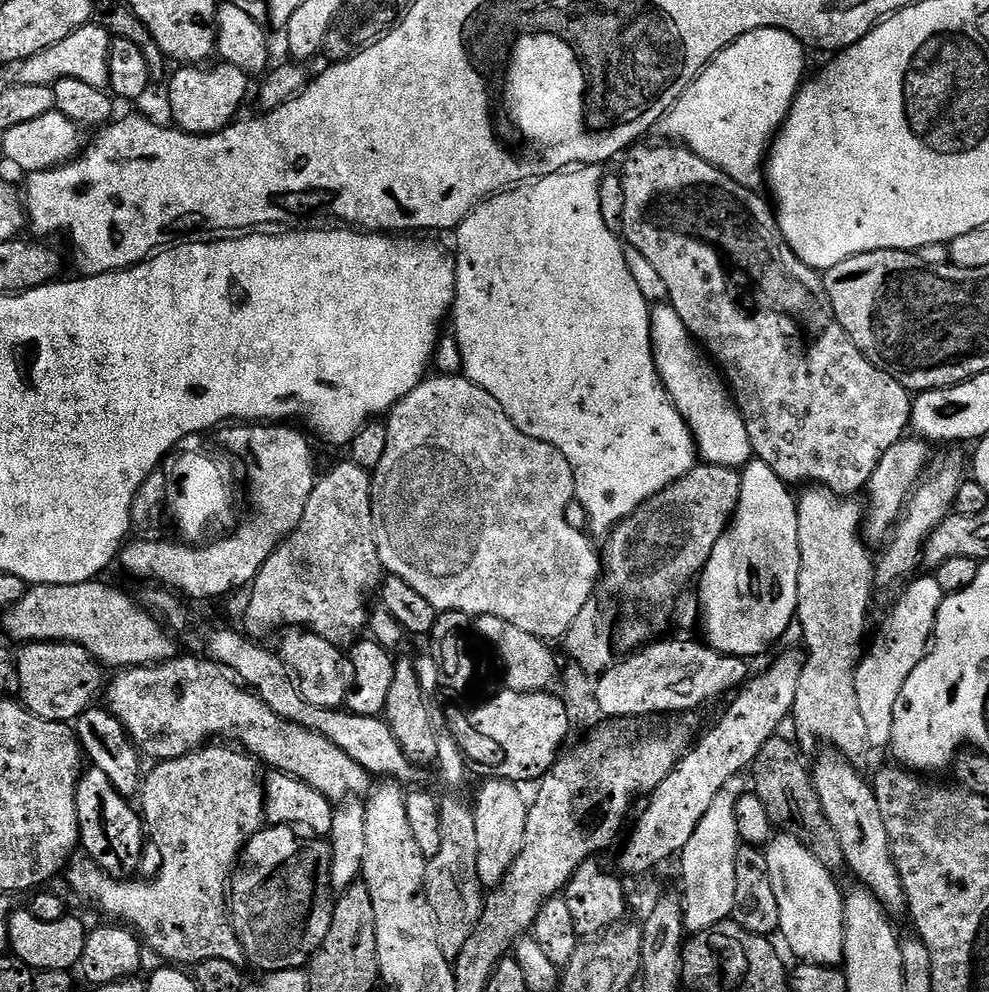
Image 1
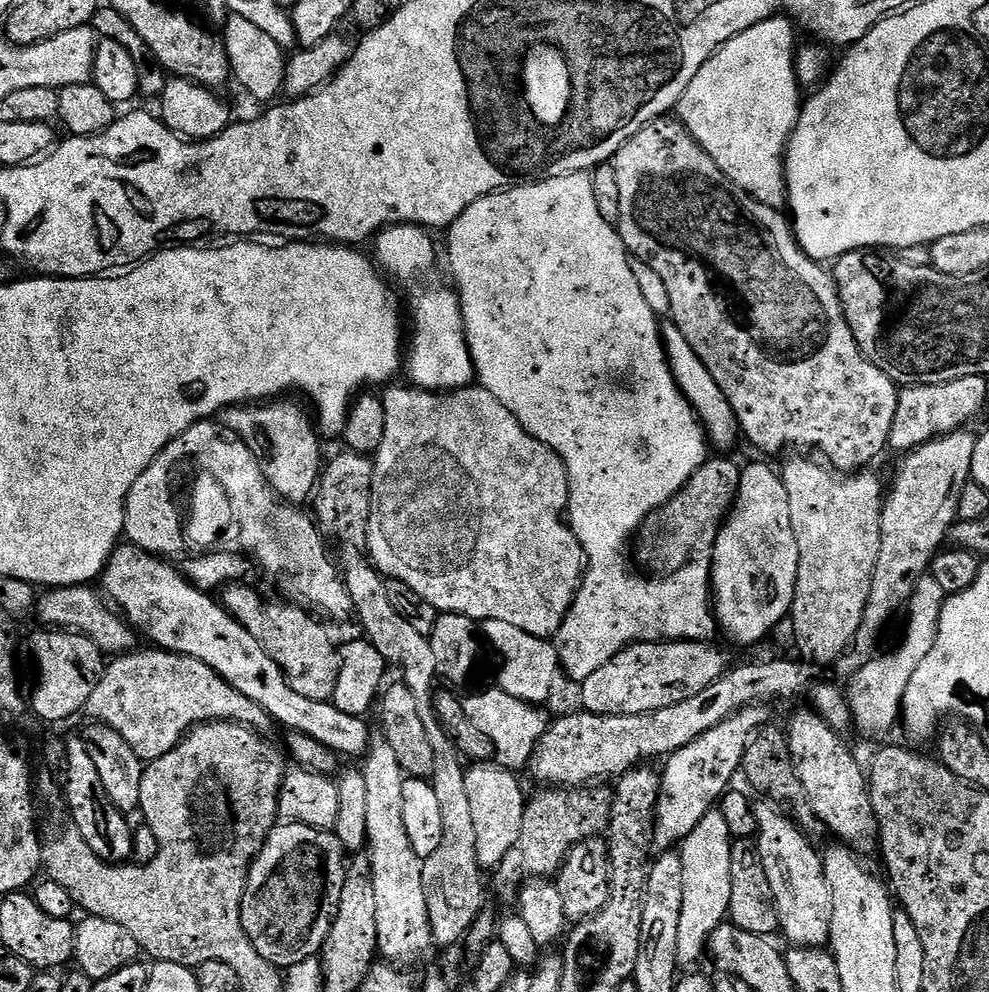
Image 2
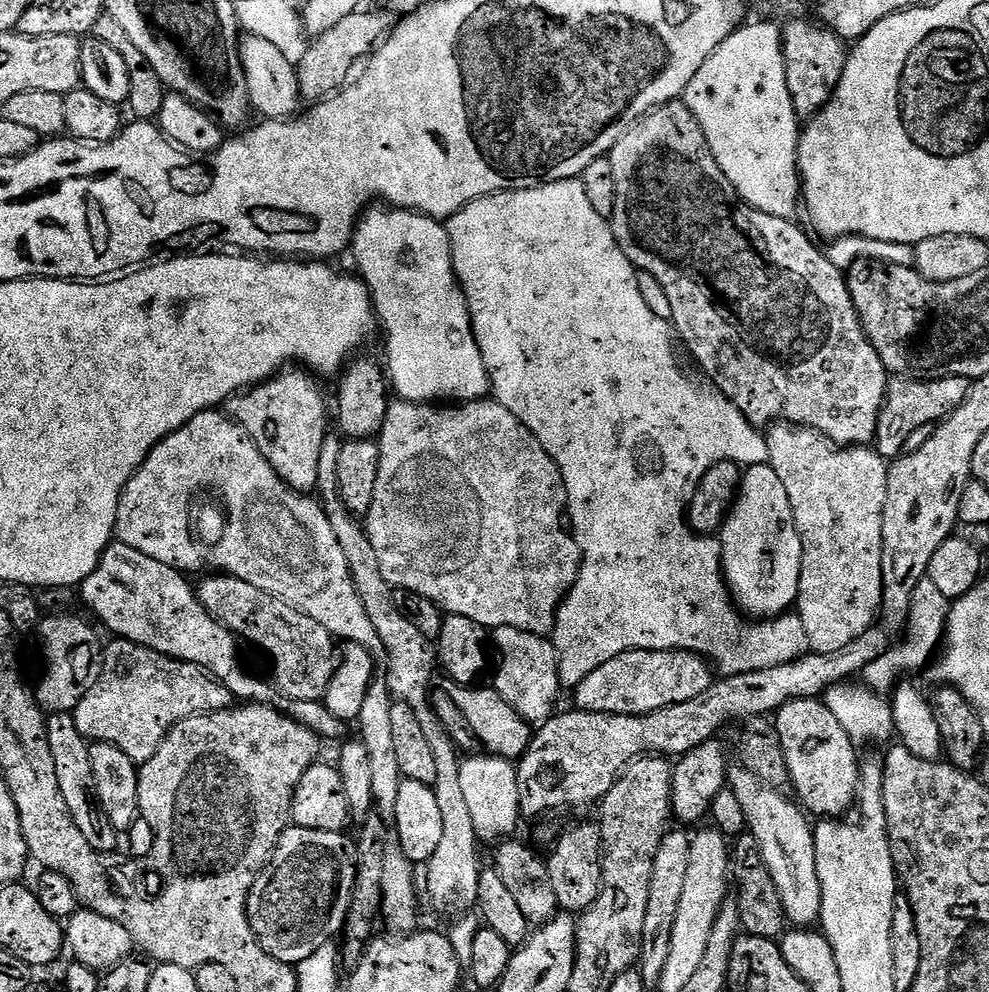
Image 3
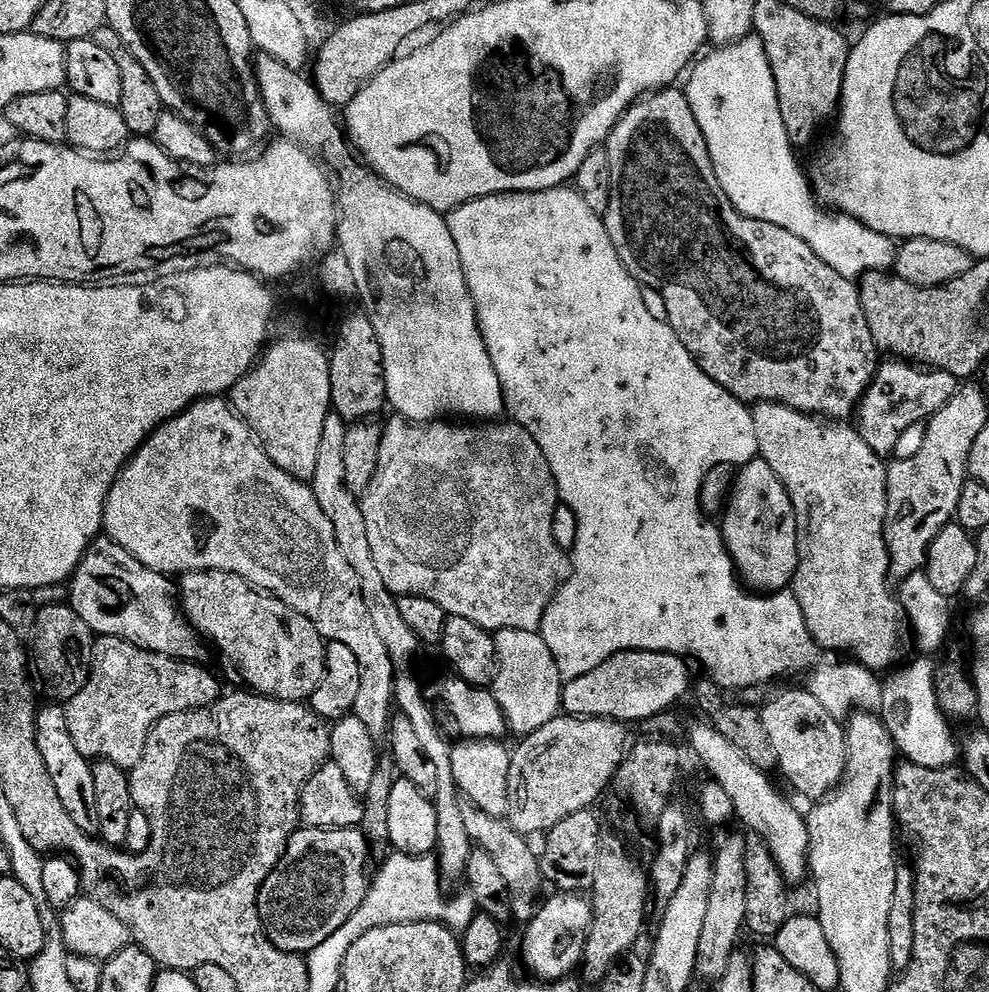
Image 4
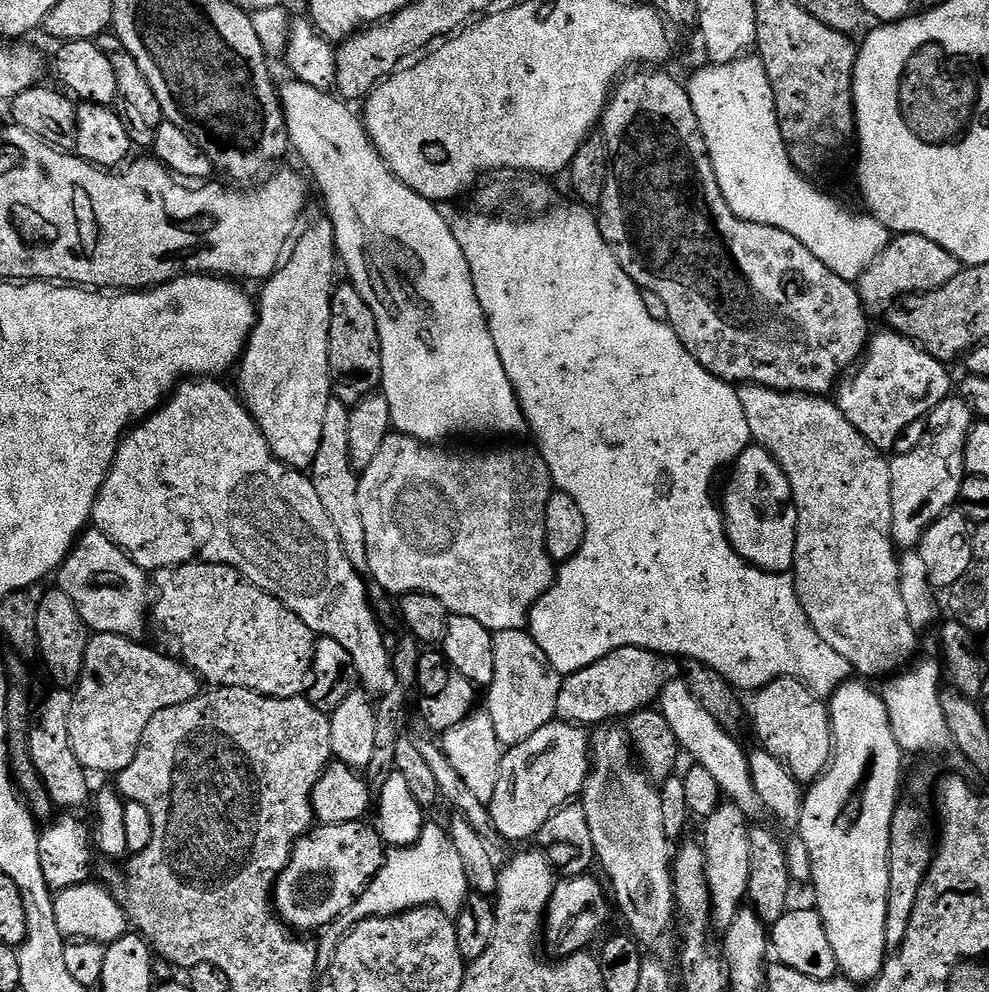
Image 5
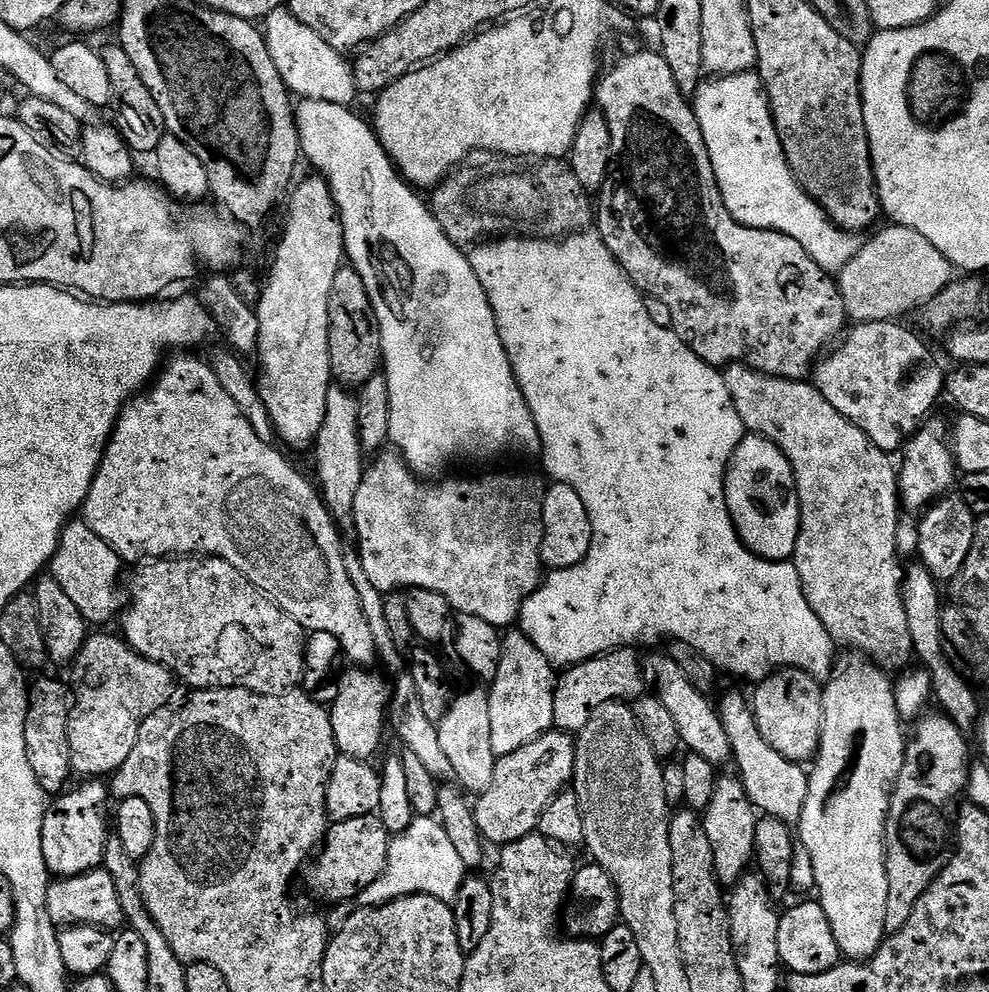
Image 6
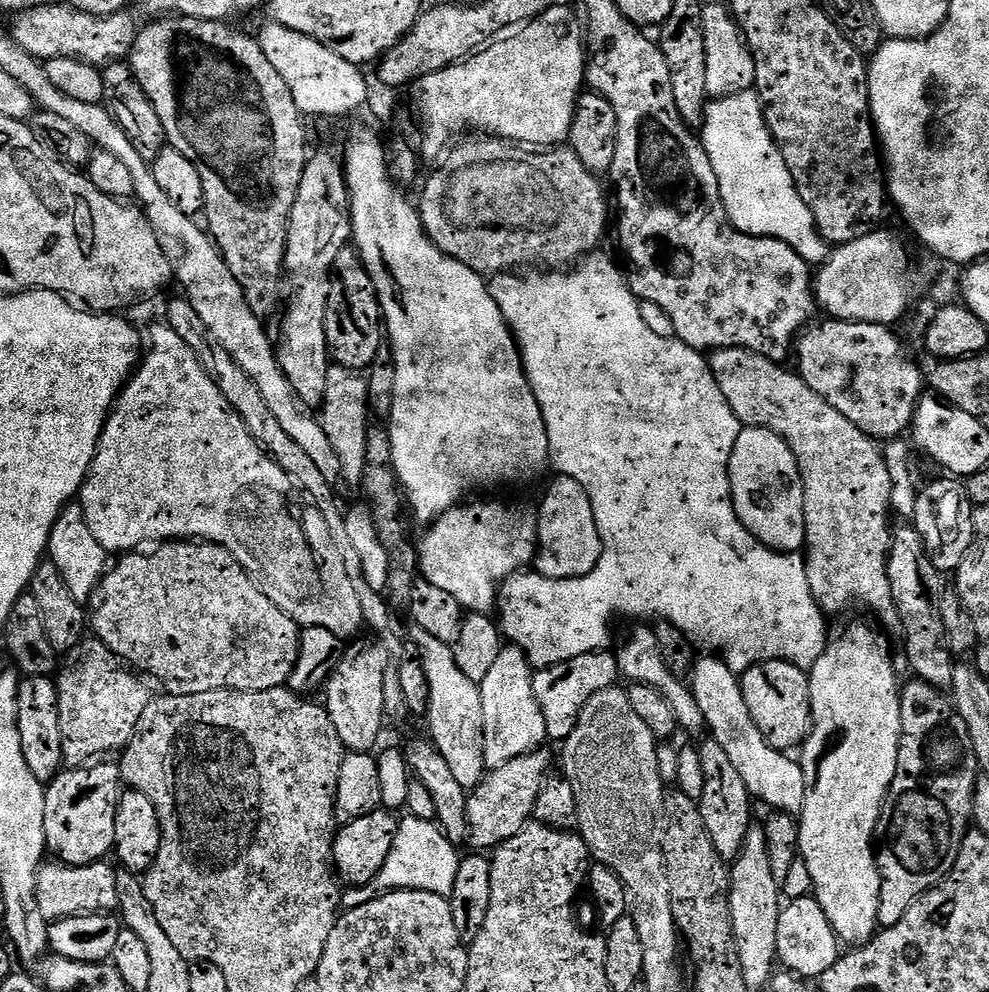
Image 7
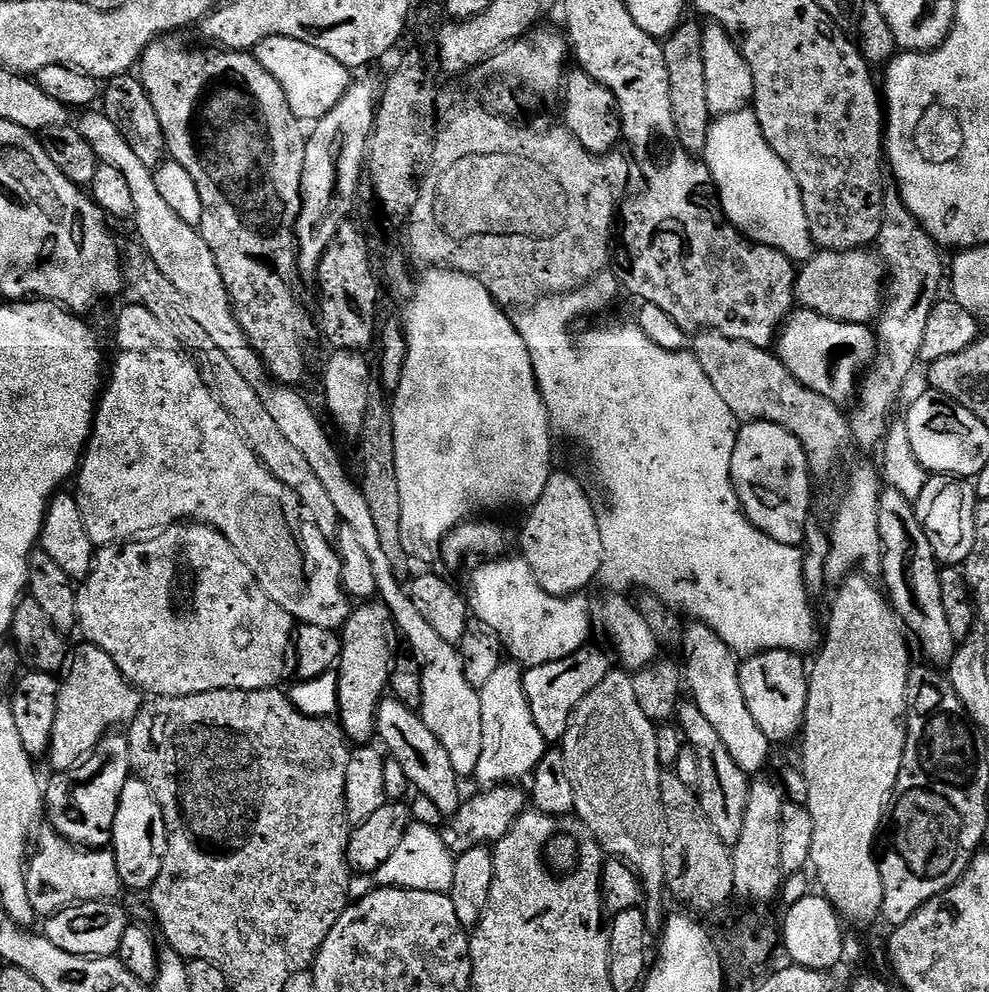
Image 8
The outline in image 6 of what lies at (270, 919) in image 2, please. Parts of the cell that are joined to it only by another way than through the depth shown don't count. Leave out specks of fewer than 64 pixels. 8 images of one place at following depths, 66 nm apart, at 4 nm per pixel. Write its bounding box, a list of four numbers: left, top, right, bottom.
[311,815,390,904]

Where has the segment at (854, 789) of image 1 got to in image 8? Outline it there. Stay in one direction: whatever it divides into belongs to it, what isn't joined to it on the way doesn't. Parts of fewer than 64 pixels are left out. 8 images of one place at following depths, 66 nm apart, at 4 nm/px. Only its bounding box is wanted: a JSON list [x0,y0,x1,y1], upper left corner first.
[739,650,809,742]

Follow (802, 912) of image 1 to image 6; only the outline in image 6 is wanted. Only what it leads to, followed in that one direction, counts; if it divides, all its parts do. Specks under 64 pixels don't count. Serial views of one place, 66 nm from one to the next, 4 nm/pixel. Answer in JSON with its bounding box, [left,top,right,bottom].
[641,654,732,766]

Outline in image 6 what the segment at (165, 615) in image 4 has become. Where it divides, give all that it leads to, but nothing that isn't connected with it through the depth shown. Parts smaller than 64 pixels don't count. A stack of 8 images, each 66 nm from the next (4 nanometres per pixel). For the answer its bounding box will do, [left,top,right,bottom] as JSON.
[50,518,122,626]

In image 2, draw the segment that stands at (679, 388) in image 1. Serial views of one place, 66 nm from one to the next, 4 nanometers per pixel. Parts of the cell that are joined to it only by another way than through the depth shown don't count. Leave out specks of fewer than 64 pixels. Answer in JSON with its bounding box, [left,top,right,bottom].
[662,322,741,448]

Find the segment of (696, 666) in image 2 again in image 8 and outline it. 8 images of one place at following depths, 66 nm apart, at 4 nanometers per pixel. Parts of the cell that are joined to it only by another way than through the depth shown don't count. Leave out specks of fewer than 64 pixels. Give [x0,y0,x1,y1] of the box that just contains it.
[524,646,610,742]

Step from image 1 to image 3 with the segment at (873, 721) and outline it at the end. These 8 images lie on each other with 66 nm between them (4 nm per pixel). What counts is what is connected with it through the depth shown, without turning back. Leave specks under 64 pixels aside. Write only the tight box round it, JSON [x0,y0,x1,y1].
[862,578,950,694]

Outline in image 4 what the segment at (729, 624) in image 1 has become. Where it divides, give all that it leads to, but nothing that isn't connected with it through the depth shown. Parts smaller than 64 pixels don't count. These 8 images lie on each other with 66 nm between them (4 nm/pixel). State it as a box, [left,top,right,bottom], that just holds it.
[722,459,800,594]

